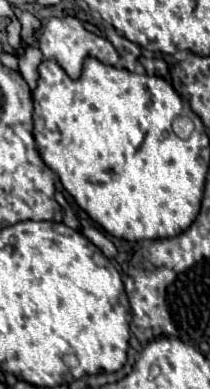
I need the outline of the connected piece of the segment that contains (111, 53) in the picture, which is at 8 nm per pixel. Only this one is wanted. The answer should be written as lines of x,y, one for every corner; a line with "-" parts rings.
52,17
44,25
44,29
40,33
38,47
40,47
42,55
44,55
44,59
54,59
68,73
68,77
72,77
72,79
80,77
86,57
94,57
94,59
98,59
98,61
102,61
106,65
116,65
116,61
118,61
118,53
112,47
112,43
108,39
104,39
104,37
98,37
98,35
86,31
82,21
78,21
76,17
62,17
62,19

